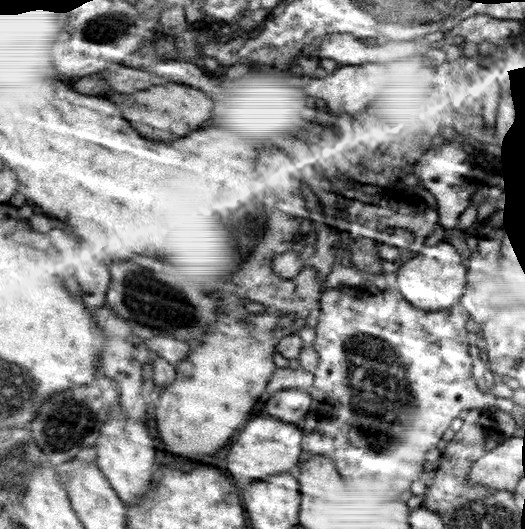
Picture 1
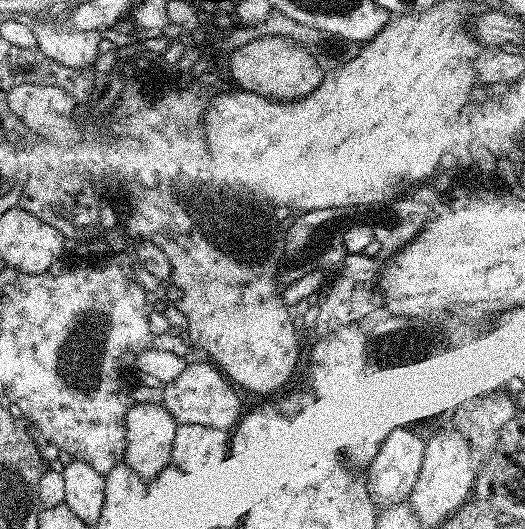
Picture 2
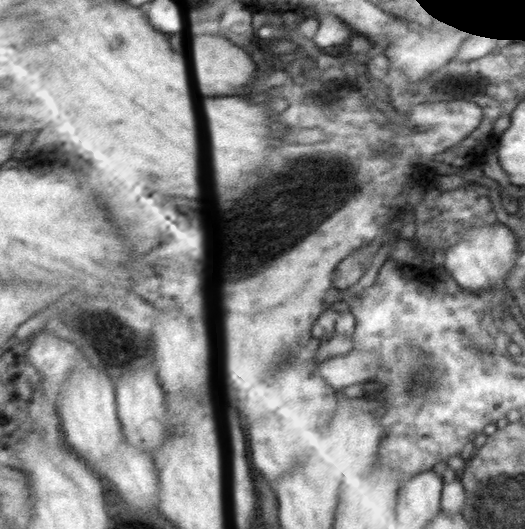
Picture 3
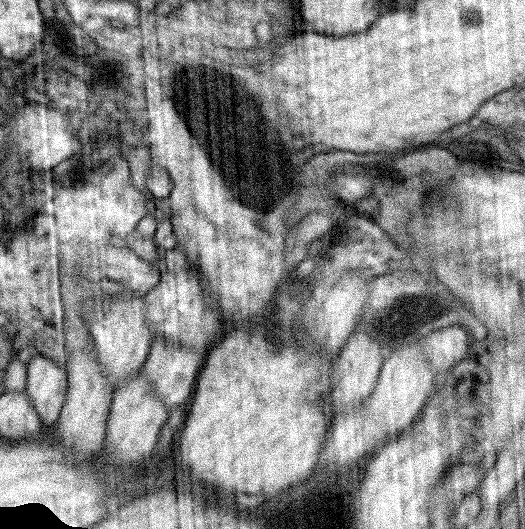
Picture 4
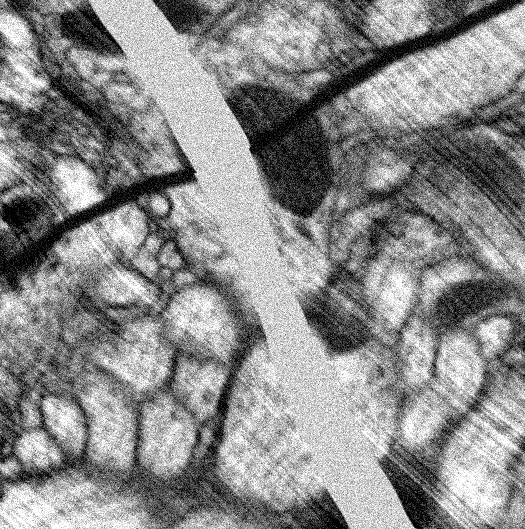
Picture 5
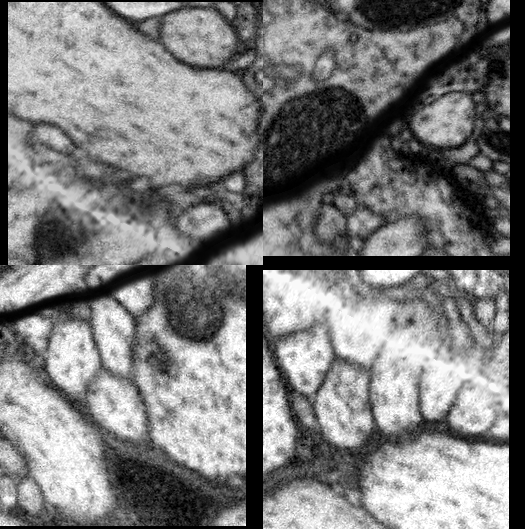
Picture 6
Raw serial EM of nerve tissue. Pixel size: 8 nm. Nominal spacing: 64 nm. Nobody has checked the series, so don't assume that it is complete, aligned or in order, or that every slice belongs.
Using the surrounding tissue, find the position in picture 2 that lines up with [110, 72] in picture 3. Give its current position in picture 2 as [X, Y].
[417, 75]

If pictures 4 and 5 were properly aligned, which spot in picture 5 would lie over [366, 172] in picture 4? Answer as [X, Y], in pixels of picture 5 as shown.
[406, 158]

